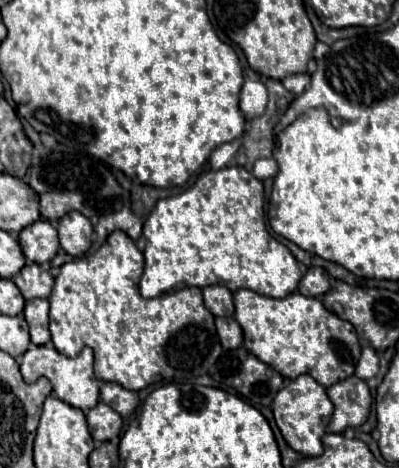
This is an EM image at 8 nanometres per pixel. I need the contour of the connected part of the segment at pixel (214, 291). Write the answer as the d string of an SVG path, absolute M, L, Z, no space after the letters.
M225 286L203 288L203 300L213 316L233 316L233 294Z

